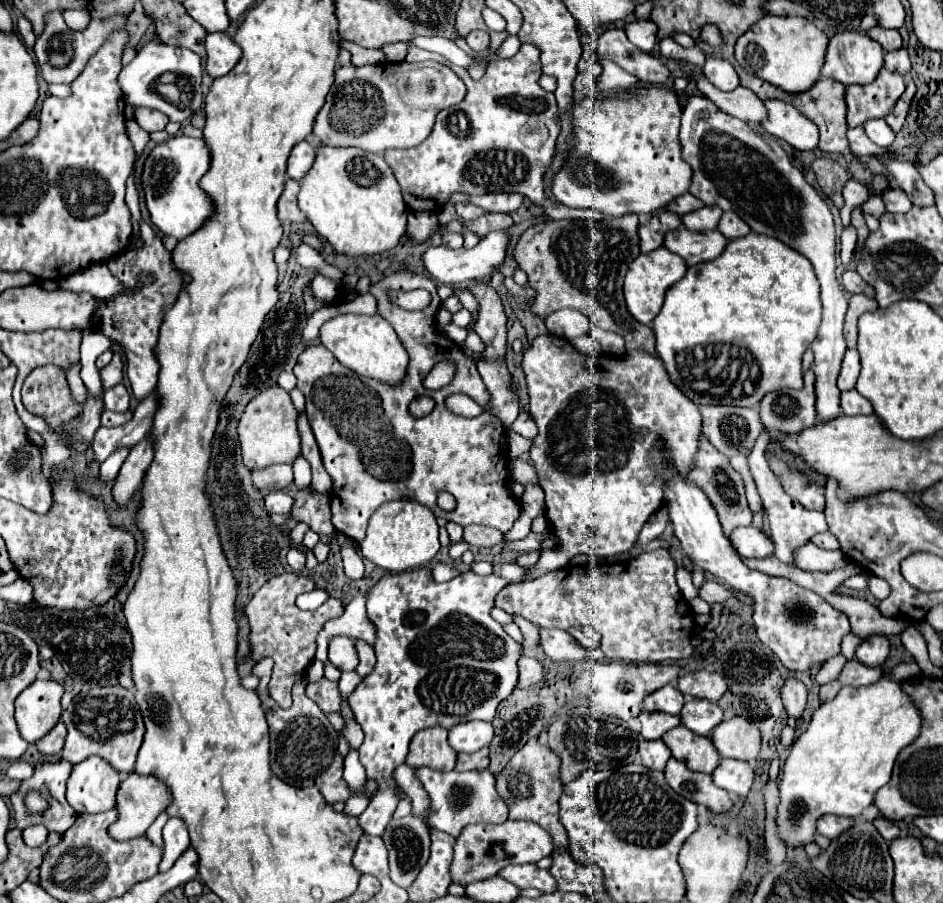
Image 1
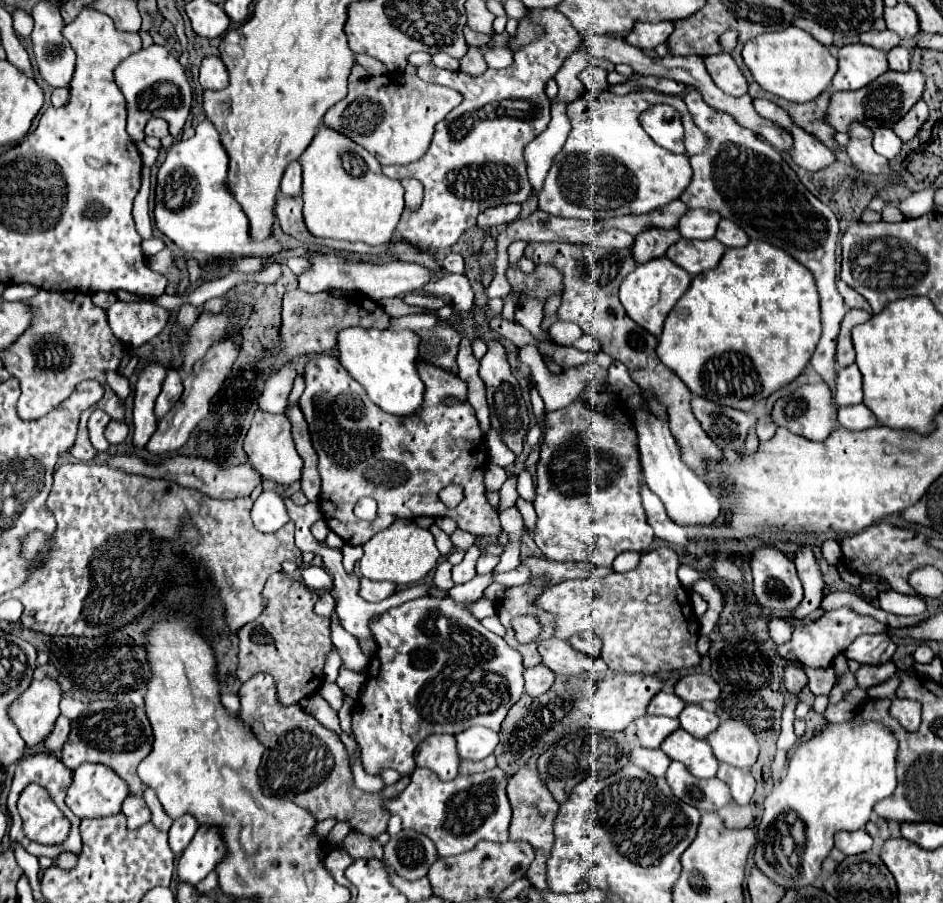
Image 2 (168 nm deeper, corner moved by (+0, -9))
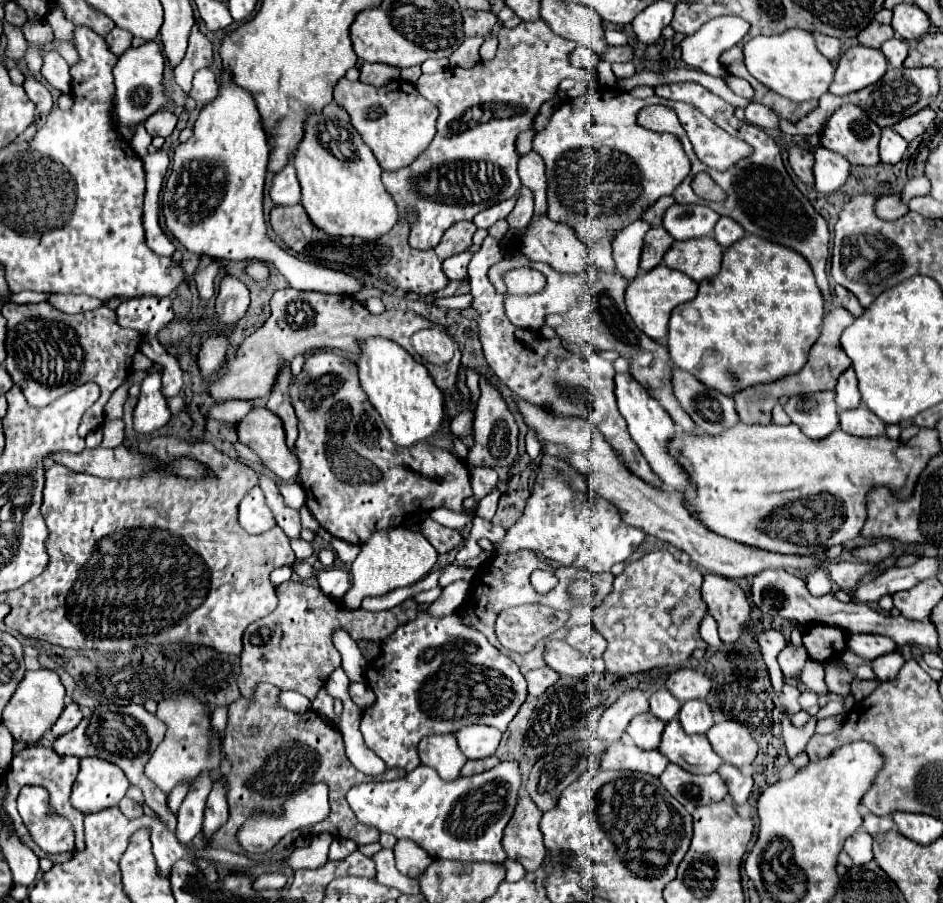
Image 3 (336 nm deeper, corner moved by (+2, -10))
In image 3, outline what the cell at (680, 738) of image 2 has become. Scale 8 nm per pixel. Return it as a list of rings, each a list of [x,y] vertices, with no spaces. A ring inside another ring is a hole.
[[[677,718],[667,722],[659,752],[667,756],[669,762],[689,770],[691,774],[713,774],[723,762],[713,752],[707,736],[685,734]]]

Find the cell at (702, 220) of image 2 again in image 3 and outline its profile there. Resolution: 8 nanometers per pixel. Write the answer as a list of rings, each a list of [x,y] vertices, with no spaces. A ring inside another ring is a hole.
[[[675,204],[665,212],[663,228],[675,240],[689,240],[689,238],[711,236],[717,220],[719,220],[719,214],[709,206]]]

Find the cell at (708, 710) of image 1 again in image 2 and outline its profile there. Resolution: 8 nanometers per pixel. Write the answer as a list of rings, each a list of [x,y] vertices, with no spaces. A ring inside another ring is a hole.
[[[687,705],[679,715],[681,727],[697,739],[707,739],[719,725],[719,717],[715,713],[705,711],[701,705]]]

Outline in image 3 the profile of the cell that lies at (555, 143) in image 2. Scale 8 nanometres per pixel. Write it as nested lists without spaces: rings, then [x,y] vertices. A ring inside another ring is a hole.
[[[521,188],[517,194],[517,206],[507,216],[511,228],[525,228],[533,216],[533,192],[529,188]]]

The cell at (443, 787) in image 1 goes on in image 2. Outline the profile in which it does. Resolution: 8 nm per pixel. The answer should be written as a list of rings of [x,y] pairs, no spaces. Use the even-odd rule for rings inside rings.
[[[417,767],[407,789],[397,799],[387,799],[385,809],[391,815],[401,817],[403,829],[427,835],[435,843],[439,857],[451,857],[471,851],[479,841],[503,843],[509,839],[507,829],[511,823],[511,805],[505,787],[507,775],[499,767],[471,777],[459,775],[451,781],[441,781],[431,773],[431,769]]]

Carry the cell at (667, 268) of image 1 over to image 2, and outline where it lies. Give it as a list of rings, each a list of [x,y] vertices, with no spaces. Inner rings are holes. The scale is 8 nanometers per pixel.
[[[659,257],[655,261],[645,263],[645,265],[637,265],[637,269],[623,279],[621,289],[619,289],[619,297],[621,297],[621,303],[627,311],[627,315],[637,325],[647,329],[655,337],[659,337],[661,329],[663,329],[663,323],[665,323],[665,317],[675,307],[679,297],[687,291],[691,281],[693,281],[693,277],[685,269],[675,265],[667,257]]]

